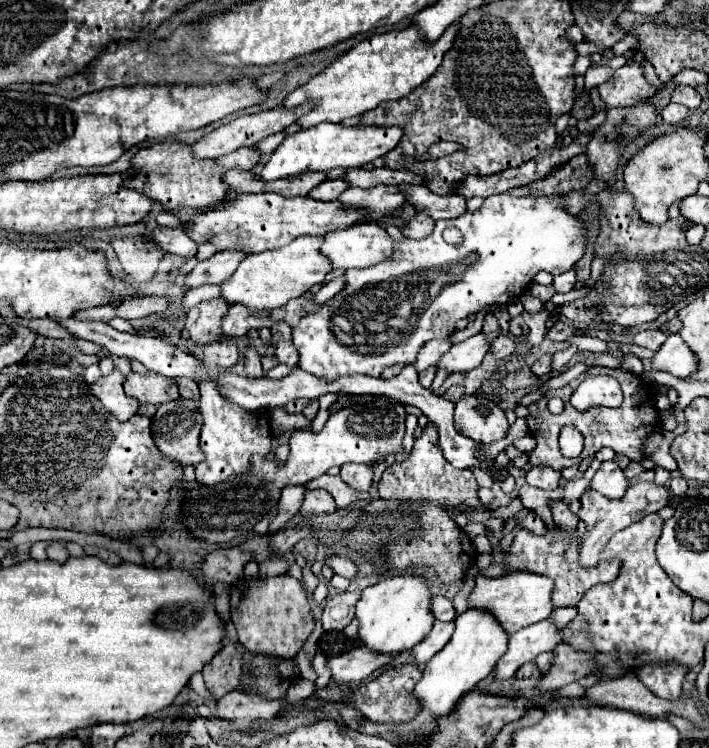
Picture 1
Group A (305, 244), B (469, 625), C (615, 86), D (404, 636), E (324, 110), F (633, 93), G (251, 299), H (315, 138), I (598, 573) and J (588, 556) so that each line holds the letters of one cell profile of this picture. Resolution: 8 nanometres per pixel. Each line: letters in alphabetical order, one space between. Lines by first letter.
A G
B
C F
D
E
H
I
J

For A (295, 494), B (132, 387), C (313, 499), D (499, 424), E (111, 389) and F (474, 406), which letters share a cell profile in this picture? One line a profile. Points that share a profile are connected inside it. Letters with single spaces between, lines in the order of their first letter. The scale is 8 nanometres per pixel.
A
B
C
D F
E

